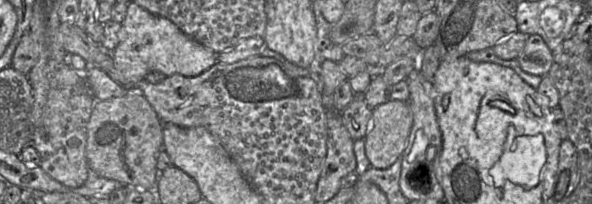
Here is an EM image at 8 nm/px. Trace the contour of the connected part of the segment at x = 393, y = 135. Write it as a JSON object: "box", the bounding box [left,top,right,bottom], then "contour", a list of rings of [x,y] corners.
{"box":[365,100,413,169],"contour":[[[390,100],[373,109],[365,136],[365,153],[370,165],[387,169],[402,156],[413,124],[408,101]]]}

